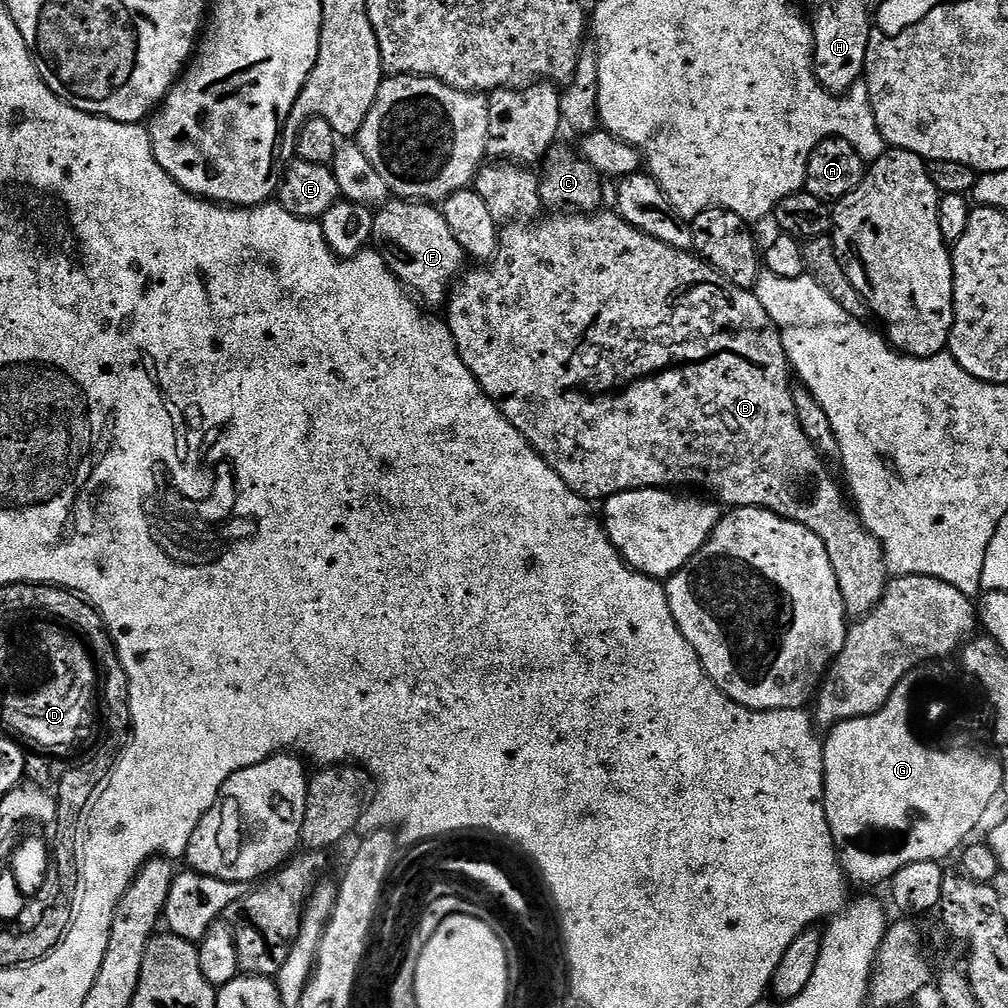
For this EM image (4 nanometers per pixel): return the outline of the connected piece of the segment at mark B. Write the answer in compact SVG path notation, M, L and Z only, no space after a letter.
M597 210L591 214L581 214L578 212L552 214L549 215L552 216L549 220L547 218L541 218L529 224L524 222L509 224L499 233L499 248L490 266L476 266L473 272L471 270L465 271L457 279L456 283L452 285L452 290L448 293L446 301L446 309L448 308L446 323L450 331L452 331L452 337L456 343L458 354L462 358L462 362L466 362L470 374L474 374L474 378L482 386L482 390L496 403L498 410L514 426L514 430L521 432L526 438L526 442L530 442L532 449L555 470L558 478L562 478L562 482L566 482L566 486L570 486L570 490L574 490L577 494L584 497L585 500L589 502L603 502L614 494L622 494L623 492L638 490L639 488L662 488L665 490L696 490L692 488L701 488L702 491L709 492L709 494L704 494L711 497L715 503L728 510L734 508L765 508L782 518L793 520L802 526L806 526L806 530L810 530L814 534L818 534L818 538L822 538L822 546L826 546L826 554L830 554L830 562L834 566L834 574L838 578L838 586L842 590L842 602L844 603L845 610L848 611L849 617L859 618L865 616L868 612L872 612L884 596L884 591L888 588L888 581L890 579L884 551L878 542L878 538L874 538L869 534L866 526L860 521L859 516L856 515L853 505L846 499L846 492L842 487L841 481L839 479L836 481L832 477L832 472L828 469L829 461L821 456L820 451L810 442L810 438L806 438L806 434L802 434L802 426L798 426L798 414L794 410L794 398L792 397L794 380L790 375L790 365L784 353L782 338L780 337L779 330L774 326L770 314L766 314L762 302L758 302L755 291L734 286L721 272L716 271L715 268L711 268L706 261L700 259L699 256L693 254L691 251L666 246L664 242L658 242L658 238L650 238L646 234L642 234L642 230L630 226L630 222L626 222L615 211L604 211Z

